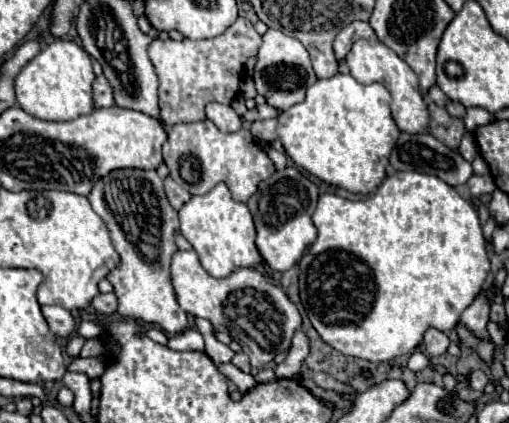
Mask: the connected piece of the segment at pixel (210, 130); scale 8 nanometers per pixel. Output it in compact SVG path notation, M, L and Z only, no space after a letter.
M208 119L198 123L180 123L168 129L168 139L162 153L164 163L170 169L170 177L190 195L208 193L216 183L224 181L232 197L246 203L258 183L274 173L274 163L270 161L266 151L252 139L248 129L240 129L236 133L222 133Z

